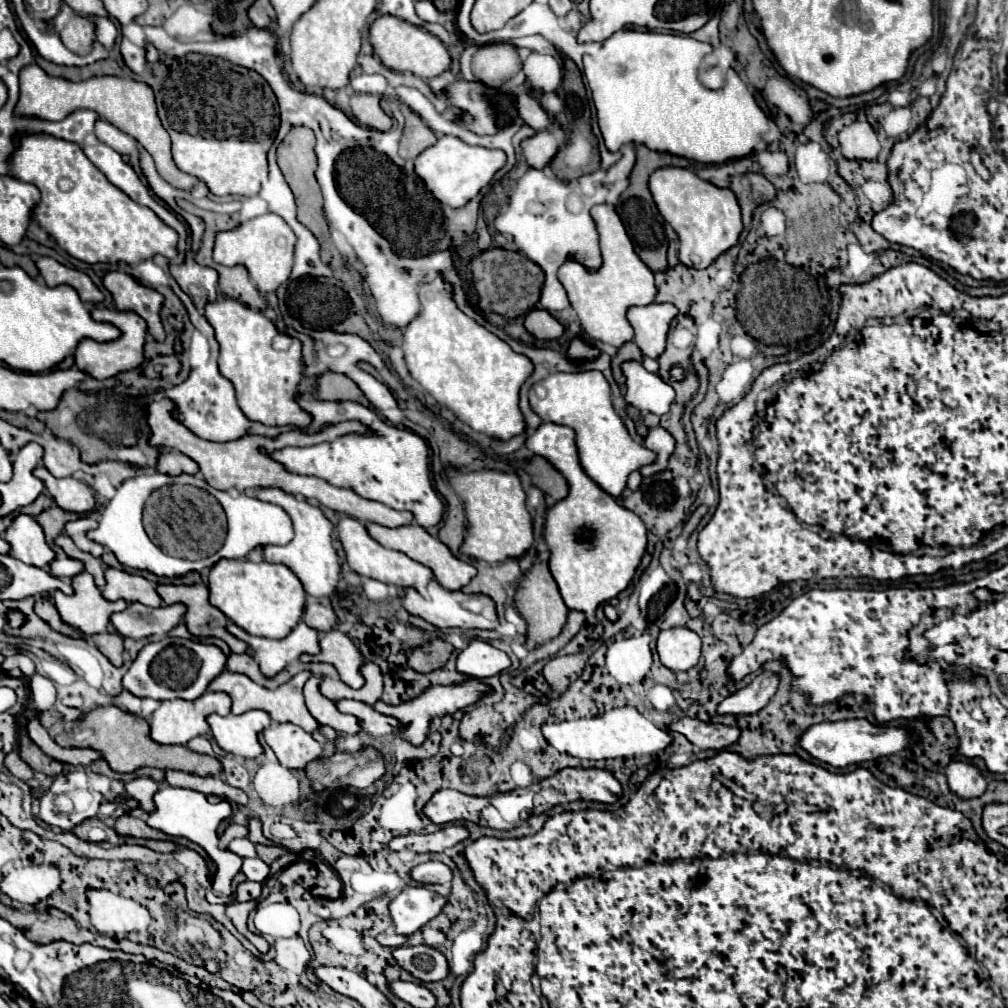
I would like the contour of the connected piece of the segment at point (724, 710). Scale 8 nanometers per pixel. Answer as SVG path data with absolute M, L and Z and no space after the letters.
M772 672L758 674L750 684L738 688L718 704L718 714L756 714L776 694L778 676Z

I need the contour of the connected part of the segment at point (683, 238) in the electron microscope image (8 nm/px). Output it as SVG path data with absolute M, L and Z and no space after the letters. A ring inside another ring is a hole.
M658 168L650 176L650 192L662 218L676 230L680 240L678 258L688 268L708 268L722 252L738 242L742 232L740 206L732 190L718 188L686 168Z

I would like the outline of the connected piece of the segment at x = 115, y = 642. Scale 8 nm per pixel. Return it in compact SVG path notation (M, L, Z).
M100 634L94 636L94 642L100 644L100 650L116 664L122 666L122 636L120 634Z

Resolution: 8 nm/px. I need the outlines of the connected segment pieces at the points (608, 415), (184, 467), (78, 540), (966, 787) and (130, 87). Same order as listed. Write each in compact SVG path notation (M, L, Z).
M598 370L556 372L546 376L530 388L530 406L540 418L570 426L576 432L576 444L584 472L614 498L618 498L626 488L626 478L630 472L640 470L642 466L656 460L652 450L634 442L628 434L624 422L612 408L610 386Z
M162 452L158 458L158 472L172 474L172 476L178 476L182 472L196 474L198 464L194 460L190 460L188 456L184 456L182 452Z
M90 516L78 518L78 520L66 524L66 534L74 540L74 544L76 544L82 552L88 552L88 554L100 558L100 556L104 554L104 548L102 548L100 544L96 544L96 542L92 542L92 540L86 538L86 532L92 530L92 528L96 528L96 526L98 526L98 522L96 522L94 518L90 518Z
M954 760L946 766L946 778L950 790L960 798L976 798L984 794L988 786L986 778L974 764L960 762L960 760Z
M30 64L20 70L20 100L14 108L16 116L32 116L40 120L64 120L68 114L80 108L98 112L112 126L136 138L152 154L158 174L174 188L190 190L198 182L196 176L184 174L182 170L176 168L170 156L170 136L166 128L160 124L154 92L148 84L136 82L134 78L118 78L118 76L100 76L100 78L90 78L84 82L66 82L62 78L48 76L36 64Z

